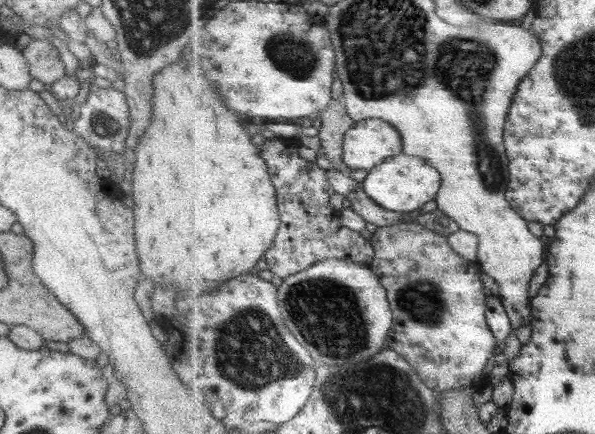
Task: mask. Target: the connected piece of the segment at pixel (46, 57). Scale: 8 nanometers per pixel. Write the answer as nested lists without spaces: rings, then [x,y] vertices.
[[[31,39],[22,49],[29,75],[46,87],[64,76],[64,67],[58,58],[58,51],[44,39]]]

